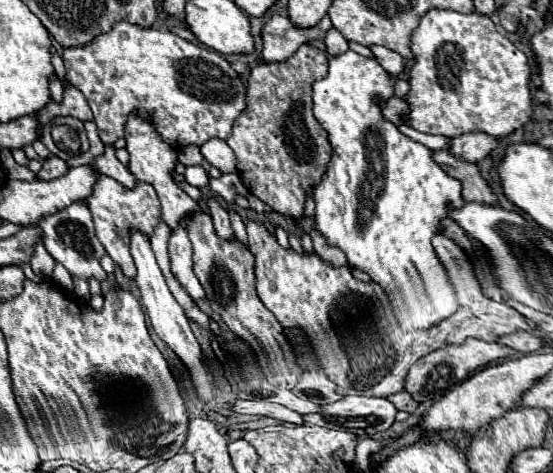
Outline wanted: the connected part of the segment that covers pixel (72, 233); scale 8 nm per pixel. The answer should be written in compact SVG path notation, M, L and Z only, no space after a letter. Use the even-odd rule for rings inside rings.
M78 202L78 204L72 204L70 208L64 208L64 210L58 210L56 214L50 214L50 216L44 216L38 226L42 228L44 232L44 246L46 250L50 252L50 256L60 262L72 276L78 276L78 278L84 278L84 280L90 280L90 278L96 278L98 282L102 282L106 278L102 266L100 266L100 258L104 254L104 246L100 244L100 240L96 238L94 234L94 224L92 224L92 216L90 216L90 210Z

